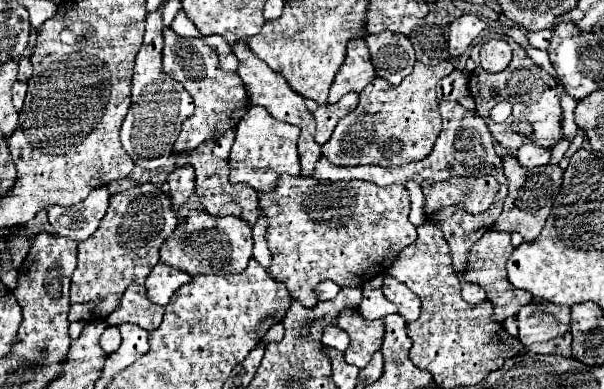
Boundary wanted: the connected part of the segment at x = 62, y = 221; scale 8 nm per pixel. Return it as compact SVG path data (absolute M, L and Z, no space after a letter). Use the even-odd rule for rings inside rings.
M97 187L89 193L89 197L83 203L71 205L71 207L47 207L47 219L51 219L51 227L55 227L55 233L61 237L69 237L73 241L85 241L89 239L95 229L99 227L99 221L103 219L109 203L109 191L107 187Z

